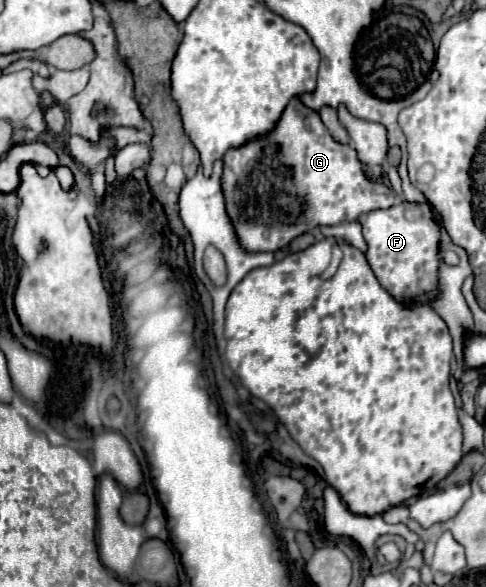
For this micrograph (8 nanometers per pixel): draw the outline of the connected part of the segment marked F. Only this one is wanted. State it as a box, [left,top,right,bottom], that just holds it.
[362,203,440,303]

